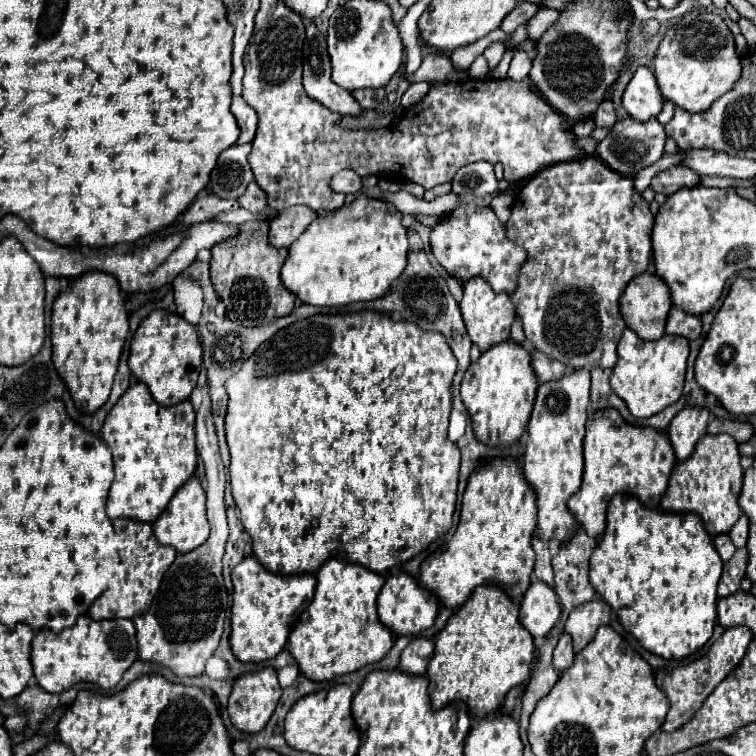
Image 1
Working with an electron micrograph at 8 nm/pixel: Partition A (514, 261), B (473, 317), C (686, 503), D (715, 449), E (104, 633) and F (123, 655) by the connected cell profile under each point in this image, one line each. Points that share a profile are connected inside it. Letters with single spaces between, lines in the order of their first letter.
A
B
C D
E F

